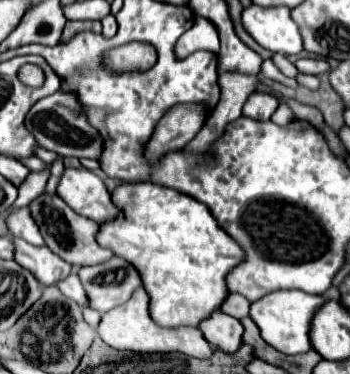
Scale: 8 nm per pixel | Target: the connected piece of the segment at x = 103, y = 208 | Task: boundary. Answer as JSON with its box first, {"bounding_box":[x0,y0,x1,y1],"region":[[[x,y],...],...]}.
{"bounding_box":[58,170,118,224],"region":[[[64,170],[58,184],[58,196],[80,216],[98,224],[118,218],[118,208],[110,198],[104,182],[90,170]]]}

